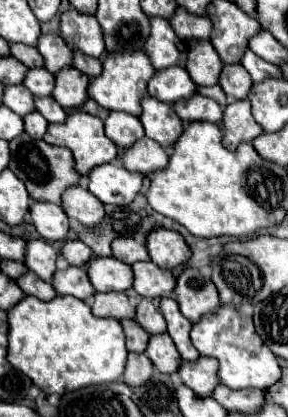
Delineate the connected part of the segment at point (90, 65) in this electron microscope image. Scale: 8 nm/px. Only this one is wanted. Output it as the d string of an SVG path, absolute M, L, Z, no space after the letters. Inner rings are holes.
M79 50L73 52L73 68L77 68L79 72L87 74L89 78L95 78L99 72L101 72L101 62L91 58L91 56L85 56L85 54L79 54Z

